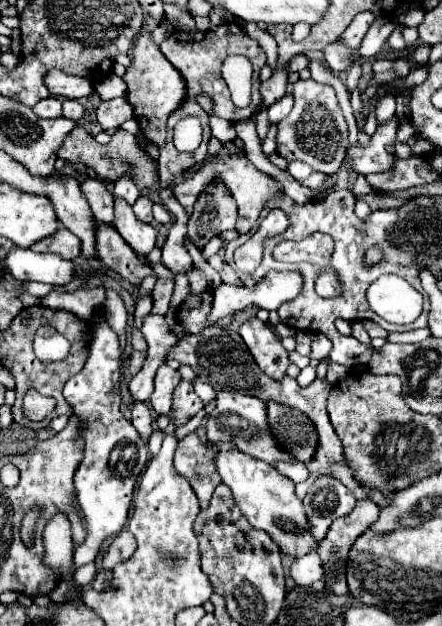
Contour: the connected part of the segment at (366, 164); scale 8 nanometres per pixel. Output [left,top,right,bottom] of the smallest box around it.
[345,118,399,174]

